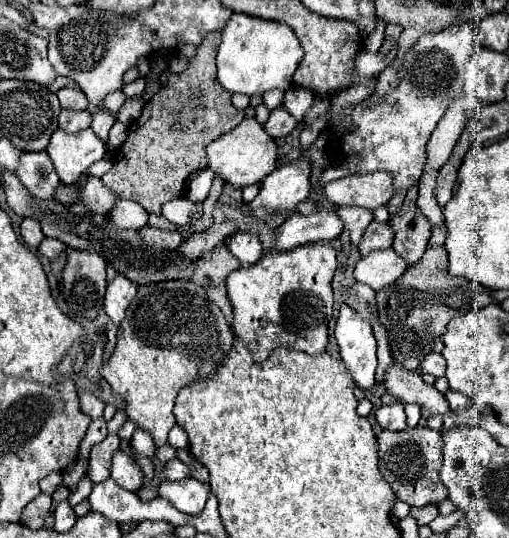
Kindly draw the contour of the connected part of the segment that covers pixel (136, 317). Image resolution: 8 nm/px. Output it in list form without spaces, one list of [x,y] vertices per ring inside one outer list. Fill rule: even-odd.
[[[166,281],[138,287],[136,297],[126,309],[126,317],[118,327],[118,343],[110,359],[102,365],[100,375],[110,383],[114,393],[118,393],[126,403],[126,415],[140,429],[148,431],[156,447],[166,445],[168,431],[176,425],[172,415],[176,393],[198,379],[210,375],[218,363],[224,361],[228,349],[232,347],[234,333],[226,325],[222,311],[208,299],[206,291],[192,281]]]

